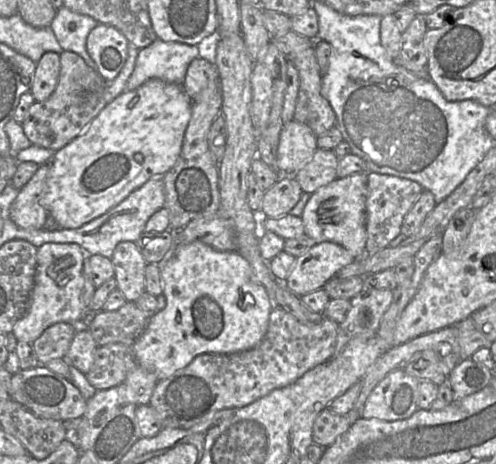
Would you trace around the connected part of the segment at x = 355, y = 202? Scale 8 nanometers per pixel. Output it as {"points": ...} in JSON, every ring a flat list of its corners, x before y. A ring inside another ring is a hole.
{"points":[[368,172,337,178,310,195,301,219,305,234,312,242,334,242,346,248,355,259,366,255,366,195]]}

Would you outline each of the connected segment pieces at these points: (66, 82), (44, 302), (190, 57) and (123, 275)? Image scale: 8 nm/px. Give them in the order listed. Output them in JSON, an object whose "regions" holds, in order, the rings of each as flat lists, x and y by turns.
{"regions":[[[63,50,60,53,60,74,57,86,44,101,35,101,21,123,25,135,32,144,57,151,82,134,91,121,108,104,104,98,106,85,96,91,84,89,77,78,87,74,89,67,78,54]],[[48,242,37,247,37,267,35,284,31,293,29,307,22,318,13,327,12,333,18,341,33,343,51,325,66,322,81,324,86,317,87,308,84,304,85,278,83,264,87,255,86,251,77,243,53,243]],[[158,38,149,46,139,49,134,70,126,83,125,91,135,90,150,79,182,85,189,64,196,58,199,58,197,45,163,41]],[[135,242,117,244,110,258,114,266,117,289,127,301,135,302,145,292,145,268,148,264]]]}

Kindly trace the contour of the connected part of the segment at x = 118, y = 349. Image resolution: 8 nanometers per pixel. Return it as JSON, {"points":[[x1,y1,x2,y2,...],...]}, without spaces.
{"points":[[111,343,97,347,94,364,85,375,93,387,104,390,124,382,135,365,132,346]]}

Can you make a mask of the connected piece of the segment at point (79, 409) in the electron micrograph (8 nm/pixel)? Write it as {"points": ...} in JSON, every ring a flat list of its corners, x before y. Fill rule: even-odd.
{"points":[[40,364,34,368,20,370,13,374,11,383,13,385,11,398,38,417,65,421,79,419,86,411,87,400,74,383,51,371,45,365]]}

